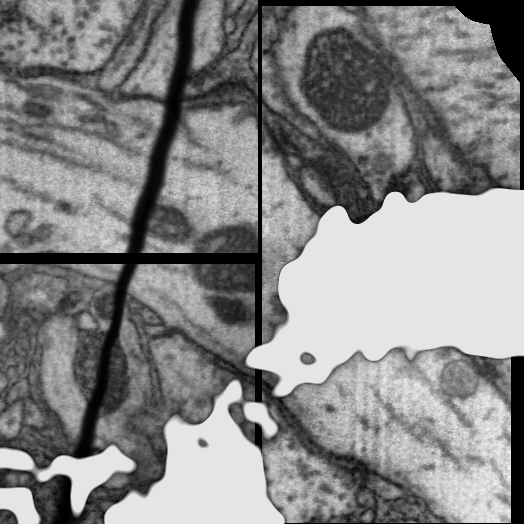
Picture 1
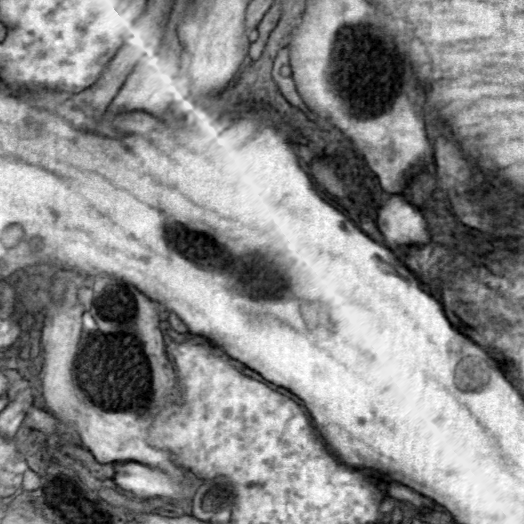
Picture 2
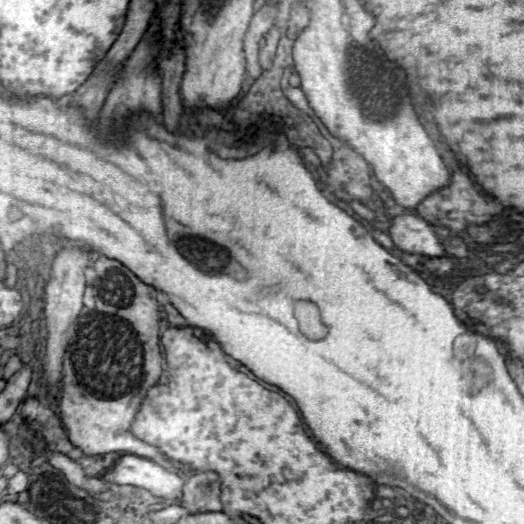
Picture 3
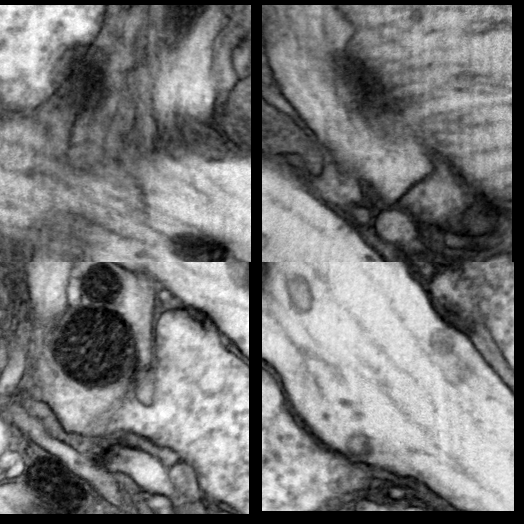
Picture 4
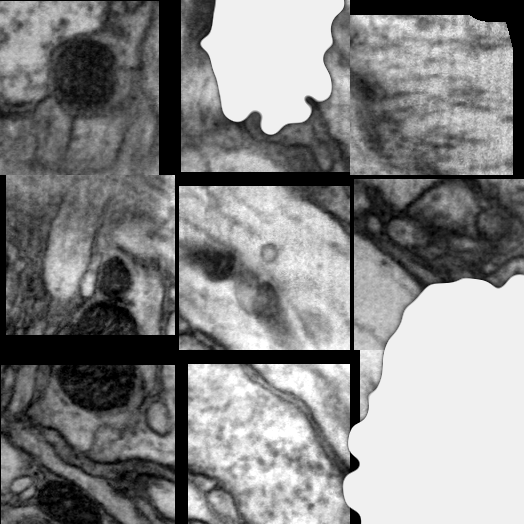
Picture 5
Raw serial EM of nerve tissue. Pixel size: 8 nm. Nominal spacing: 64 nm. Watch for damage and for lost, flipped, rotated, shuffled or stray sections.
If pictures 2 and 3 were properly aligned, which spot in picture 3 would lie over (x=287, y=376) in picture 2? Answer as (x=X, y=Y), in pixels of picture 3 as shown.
(x=279, y=375)

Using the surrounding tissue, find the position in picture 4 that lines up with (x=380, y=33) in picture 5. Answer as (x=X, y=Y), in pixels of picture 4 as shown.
(x=375, y=31)

